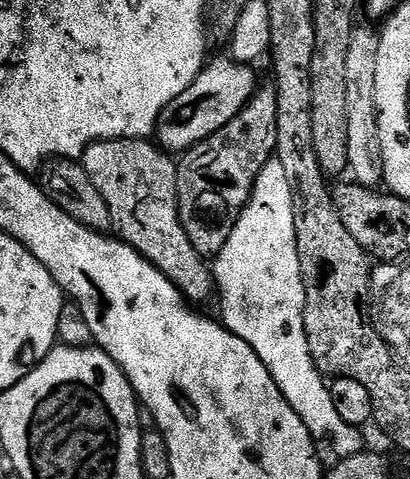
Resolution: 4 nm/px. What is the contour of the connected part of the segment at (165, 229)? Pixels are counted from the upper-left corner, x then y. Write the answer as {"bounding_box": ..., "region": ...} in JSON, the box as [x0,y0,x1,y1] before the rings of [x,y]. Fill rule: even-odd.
{"bounding_box":[82,138,216,303],"region":[[[111,138],[101,142],[93,142],[82,155],[82,165],[86,176],[102,192],[102,200],[106,200],[106,208],[110,208],[112,230],[118,235],[121,242],[133,246],[143,258],[150,260],[158,272],[162,272],[188,299],[189,303],[204,302],[213,297],[216,290],[216,279],[211,265],[190,244],[190,236],[180,223],[180,205],[176,195],[176,167],[172,162],[173,155],[165,152],[155,141],[148,138]]]}

